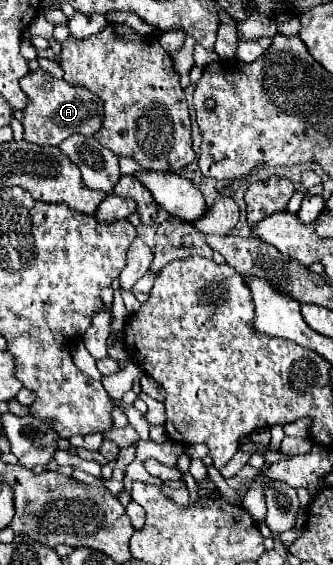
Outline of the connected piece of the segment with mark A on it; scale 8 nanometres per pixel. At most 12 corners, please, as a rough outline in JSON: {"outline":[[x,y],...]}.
{"outline":[[39,69],[27,95],[23,139],[59,145],[101,127],[103,101]]}

